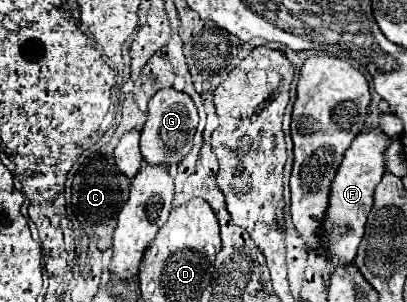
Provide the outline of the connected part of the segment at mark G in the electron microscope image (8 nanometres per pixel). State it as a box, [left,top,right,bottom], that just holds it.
[141,88,197,166]

